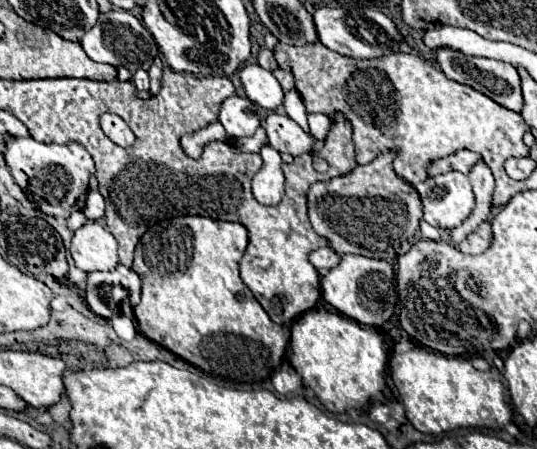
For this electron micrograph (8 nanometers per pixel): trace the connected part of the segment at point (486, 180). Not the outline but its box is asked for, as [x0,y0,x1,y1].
[450,159,494,245]

